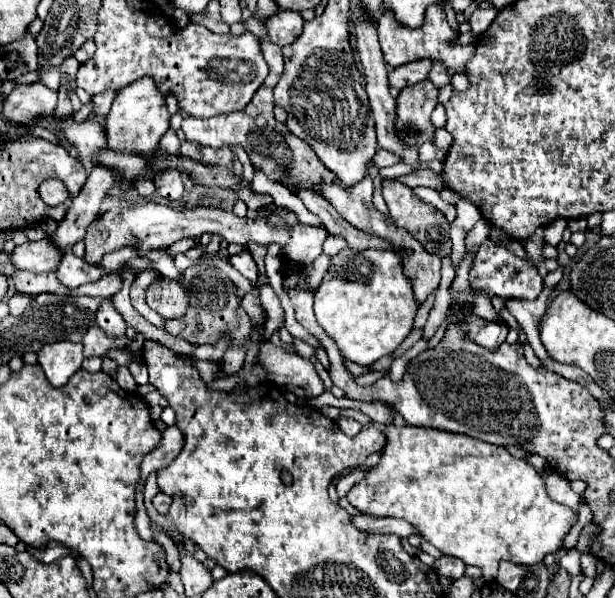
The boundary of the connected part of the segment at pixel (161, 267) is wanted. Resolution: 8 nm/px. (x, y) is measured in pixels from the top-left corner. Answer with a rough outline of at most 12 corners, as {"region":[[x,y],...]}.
{"region":[[167,249],[143,257],[159,275],[177,279],[183,271],[175,267]]}

